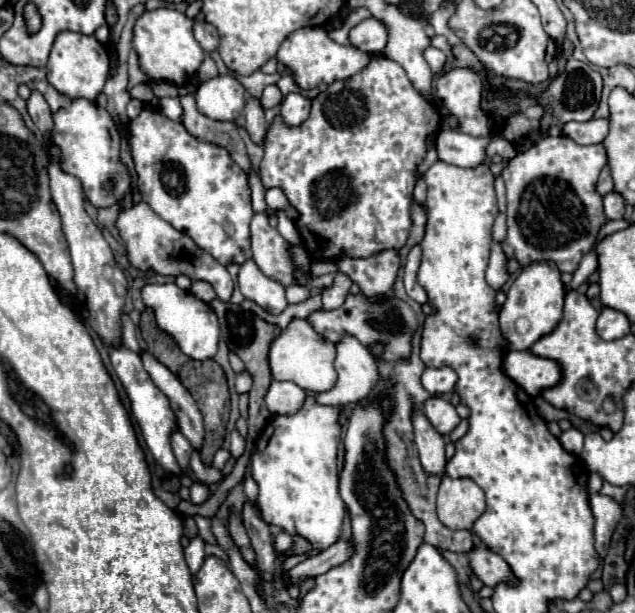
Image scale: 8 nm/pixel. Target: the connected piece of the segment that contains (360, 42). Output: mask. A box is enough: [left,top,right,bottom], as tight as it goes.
[349,16,387,52]

